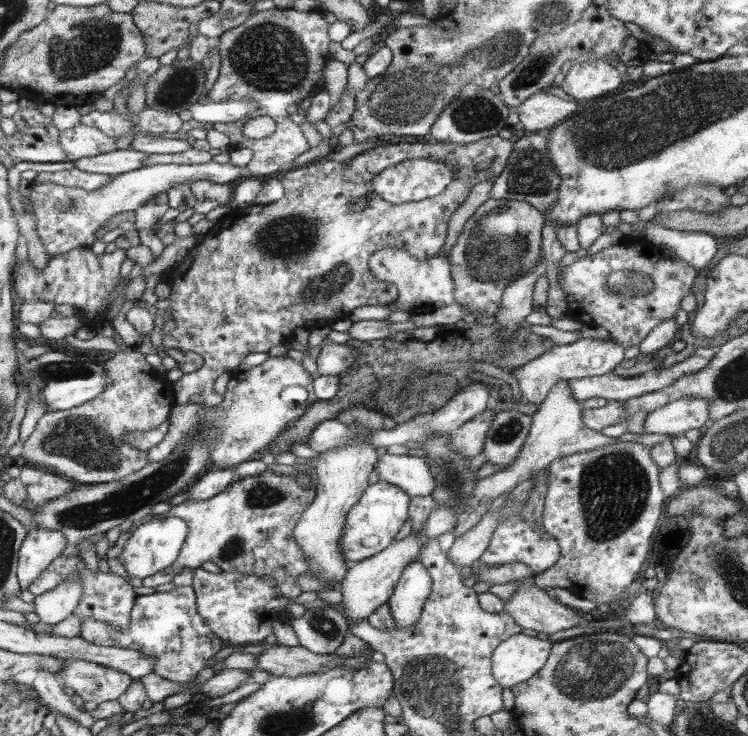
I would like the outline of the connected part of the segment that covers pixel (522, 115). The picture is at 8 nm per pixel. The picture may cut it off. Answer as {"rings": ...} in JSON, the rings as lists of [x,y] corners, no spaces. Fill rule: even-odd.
{"rings":[[[540,91],[528,97],[528,100],[515,109],[524,126],[522,130],[532,132],[556,127],[562,118],[565,119],[574,110],[576,110],[574,101],[566,102],[546,91]]]}

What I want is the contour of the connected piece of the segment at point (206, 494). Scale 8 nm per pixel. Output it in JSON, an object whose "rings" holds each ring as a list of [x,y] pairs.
{"rings":[[[232,469],[213,470],[205,472],[188,490],[188,500],[208,500],[217,494],[224,492],[230,485],[237,482],[240,478],[234,475]]]}

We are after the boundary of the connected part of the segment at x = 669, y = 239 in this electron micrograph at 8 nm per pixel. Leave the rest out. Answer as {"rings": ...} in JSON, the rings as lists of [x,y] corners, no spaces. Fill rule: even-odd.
{"rings":[[[656,222],[646,227],[643,239],[668,248],[676,258],[690,263],[696,271],[712,262],[720,243],[720,239],[710,233],[678,231],[664,228]]]}

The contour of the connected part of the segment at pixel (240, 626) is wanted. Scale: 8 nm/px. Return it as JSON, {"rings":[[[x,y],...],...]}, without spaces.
{"rings":[[[202,568],[194,569],[192,586],[194,587],[194,599],[198,601],[198,612],[208,628],[228,645],[262,644],[262,640],[274,632],[272,624],[276,620],[286,623],[293,619],[292,614],[286,610],[288,604],[293,603],[292,599],[284,595],[279,588],[276,589],[274,585],[270,585],[270,583],[266,583],[260,578],[262,578],[262,575],[252,573],[252,571],[221,571],[214,573]]]}

